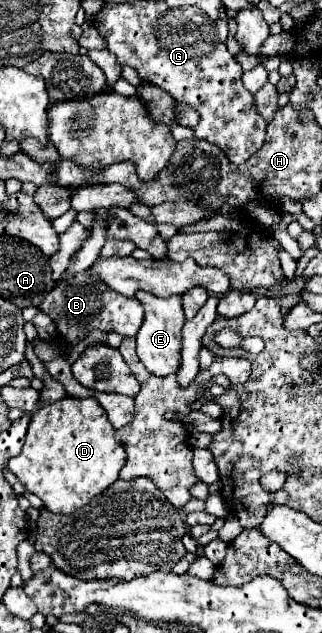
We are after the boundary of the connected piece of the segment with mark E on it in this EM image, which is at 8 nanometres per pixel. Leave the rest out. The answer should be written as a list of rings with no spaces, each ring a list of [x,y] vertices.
[[[139,291],[135,295],[143,307],[145,307],[145,321],[137,333],[137,355],[147,367],[157,377],[167,377],[171,373],[179,371],[179,361],[181,361],[181,329],[185,325],[185,315],[181,307],[181,297],[173,295],[167,299],[157,299],[151,293]]]

